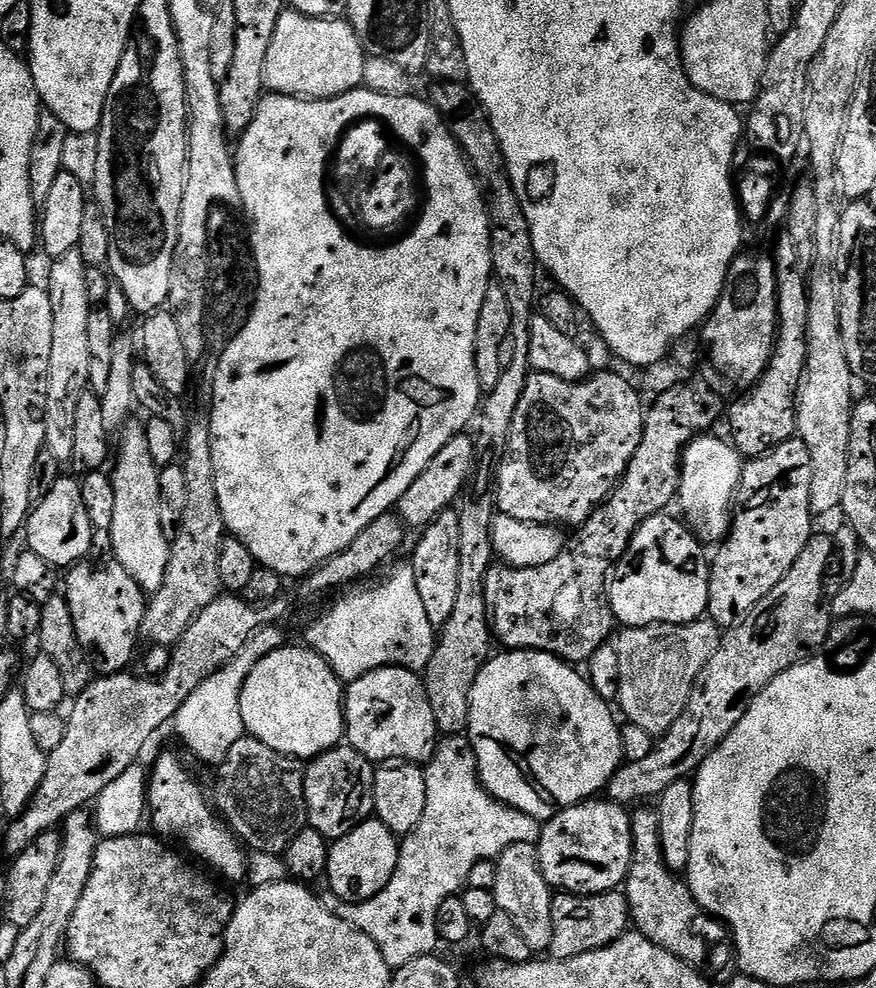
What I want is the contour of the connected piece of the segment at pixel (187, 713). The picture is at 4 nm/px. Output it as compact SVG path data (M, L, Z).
M265 626L255 632L252 638L242 646L242 650L229 664L222 666L204 682L184 702L174 721L174 729L180 735L180 740L204 764L219 766L225 763L230 748L246 736L246 729L242 722L242 686L250 674L250 670L266 654L275 648L285 647L284 632L280 626Z

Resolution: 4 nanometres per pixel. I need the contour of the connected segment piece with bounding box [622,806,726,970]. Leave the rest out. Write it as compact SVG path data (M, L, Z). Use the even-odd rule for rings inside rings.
M640 806L631 813L632 817L632 864L628 868L628 879L622 891L628 898L628 915L635 931L641 932L654 946L674 954L682 962L686 962L697 970L703 969L703 964L712 956L712 948L716 948L726 940L726 928L721 921L711 917L701 908L692 896L687 883L677 873L672 872L662 858L662 842L658 826L658 811Z

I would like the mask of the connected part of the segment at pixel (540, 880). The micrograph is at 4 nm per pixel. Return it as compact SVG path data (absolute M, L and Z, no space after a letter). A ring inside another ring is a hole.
M518 842L510 846L495 861L496 906L499 911L510 914L514 918L514 926L526 938L526 946L530 946L533 954L548 952L548 947L554 934L554 922L552 921L553 889L549 888L546 878L540 873L540 857L535 844Z

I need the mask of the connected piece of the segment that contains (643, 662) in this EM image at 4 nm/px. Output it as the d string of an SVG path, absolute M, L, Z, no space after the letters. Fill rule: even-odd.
M701 618L689 624L651 624L645 628L624 628L621 633L614 640L618 650L620 675L618 705L628 715L630 723L637 724L644 732L649 732L652 738L663 737L686 710L698 674L702 674L706 662L710 662L710 658L718 650L722 630L711 618Z

